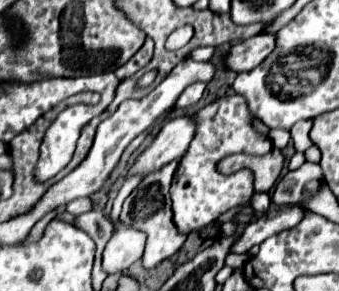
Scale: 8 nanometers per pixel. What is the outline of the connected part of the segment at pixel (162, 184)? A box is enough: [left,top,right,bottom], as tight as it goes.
[121,159,185,269]

